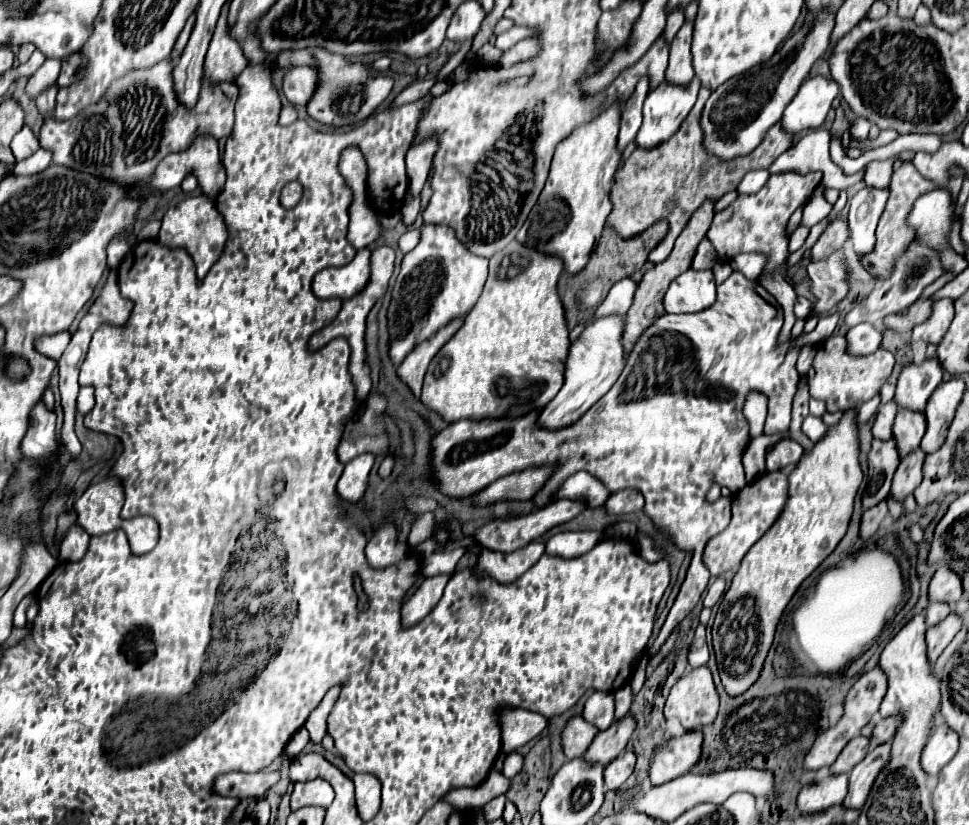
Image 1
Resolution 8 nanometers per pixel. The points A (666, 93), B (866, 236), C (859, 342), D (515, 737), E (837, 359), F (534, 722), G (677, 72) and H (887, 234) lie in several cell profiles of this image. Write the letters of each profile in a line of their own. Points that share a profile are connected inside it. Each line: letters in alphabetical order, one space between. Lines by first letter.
A
B
C
D F
E
G
H

